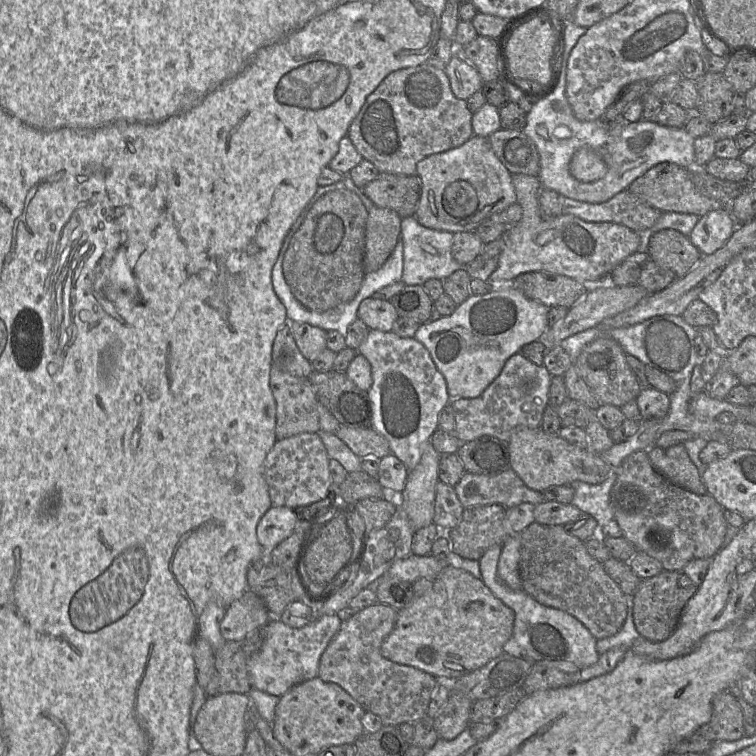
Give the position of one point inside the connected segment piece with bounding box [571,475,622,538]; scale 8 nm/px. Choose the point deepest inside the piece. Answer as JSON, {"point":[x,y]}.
{"point":[594,499]}

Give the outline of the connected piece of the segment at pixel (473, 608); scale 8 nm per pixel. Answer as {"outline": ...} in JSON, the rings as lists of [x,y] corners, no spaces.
{"outline":[[[450,562],[447,566],[445,566],[442,571],[433,579],[433,586],[427,593],[420,597],[415,597],[409,605],[397,611],[398,614],[395,626],[381,645],[381,654],[383,657],[389,659],[392,662],[412,666],[427,672],[438,678],[438,681],[445,680],[447,682],[455,681],[465,674],[483,667],[489,661],[503,653],[504,644],[512,636],[515,619],[513,610],[506,606],[500,599],[498,599],[481,579],[478,579],[471,573],[457,567],[456,563],[454,562]]]}

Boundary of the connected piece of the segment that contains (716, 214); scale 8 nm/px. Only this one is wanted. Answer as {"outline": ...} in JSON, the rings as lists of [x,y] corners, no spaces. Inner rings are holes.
{"outline":[[[728,205],[702,216],[688,237],[702,256],[709,255],[727,242],[737,225]]]}

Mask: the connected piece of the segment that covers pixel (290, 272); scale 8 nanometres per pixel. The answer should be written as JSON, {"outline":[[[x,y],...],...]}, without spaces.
{"outline":[[[346,188],[327,192],[308,205],[285,238],[285,245],[278,259],[284,279],[295,298],[308,310],[324,312],[355,298],[360,290],[365,271],[363,266],[365,228],[368,210],[360,198]]]}

